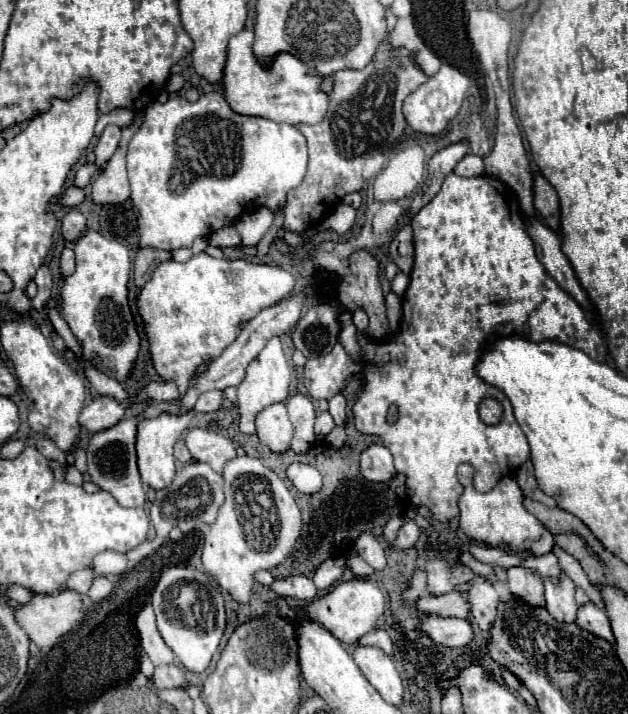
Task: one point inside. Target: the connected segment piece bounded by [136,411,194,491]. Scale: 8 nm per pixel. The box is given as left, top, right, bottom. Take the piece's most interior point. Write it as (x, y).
(156, 437)

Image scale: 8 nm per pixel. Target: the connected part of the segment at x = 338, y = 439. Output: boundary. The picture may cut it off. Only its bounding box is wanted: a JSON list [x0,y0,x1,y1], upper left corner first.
[326,427,346,449]

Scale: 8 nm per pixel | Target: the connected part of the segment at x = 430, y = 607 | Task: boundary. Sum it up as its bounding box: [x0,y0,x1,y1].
[416,593,470,617]

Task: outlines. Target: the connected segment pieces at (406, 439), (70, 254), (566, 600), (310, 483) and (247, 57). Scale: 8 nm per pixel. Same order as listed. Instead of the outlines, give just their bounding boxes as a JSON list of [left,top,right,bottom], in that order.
[[304,173,608,521],[60,245,74,275],[544,577,576,623],[286,463,322,495],[222,31,328,123]]

